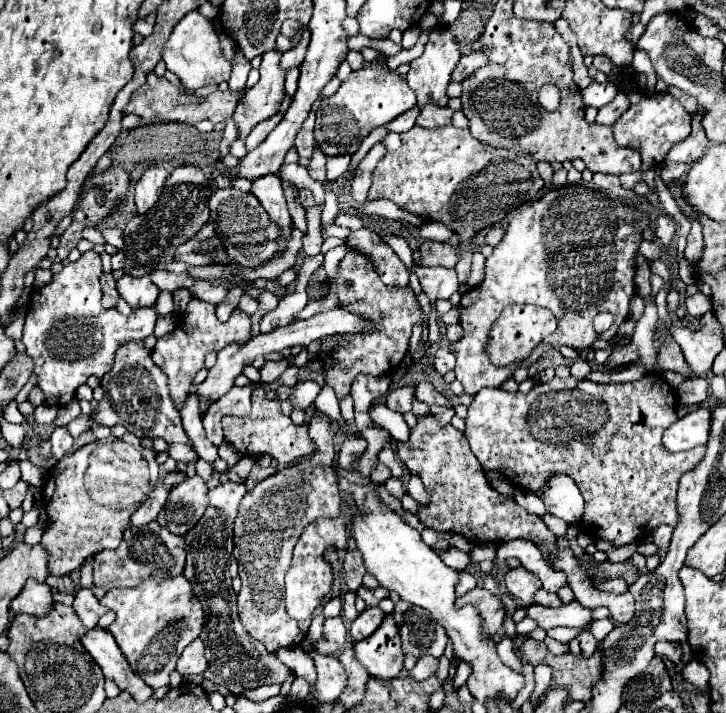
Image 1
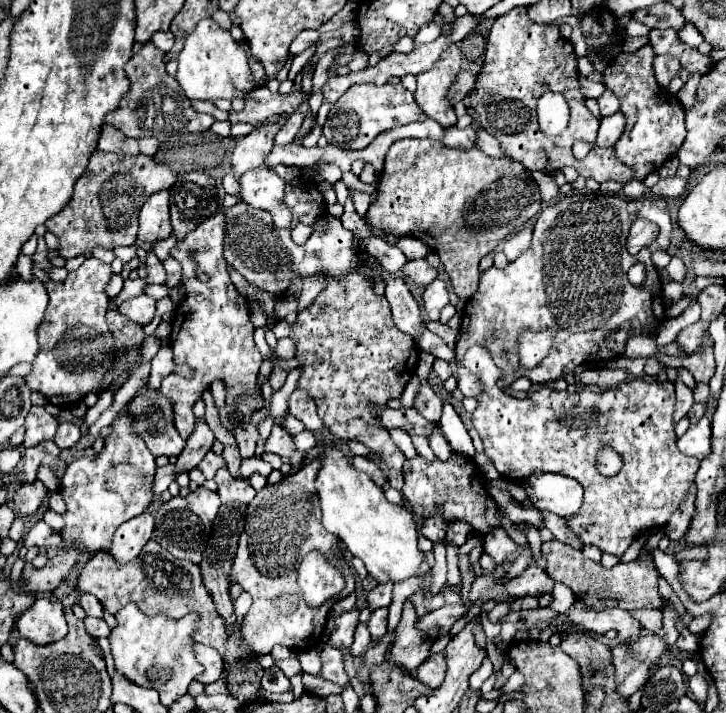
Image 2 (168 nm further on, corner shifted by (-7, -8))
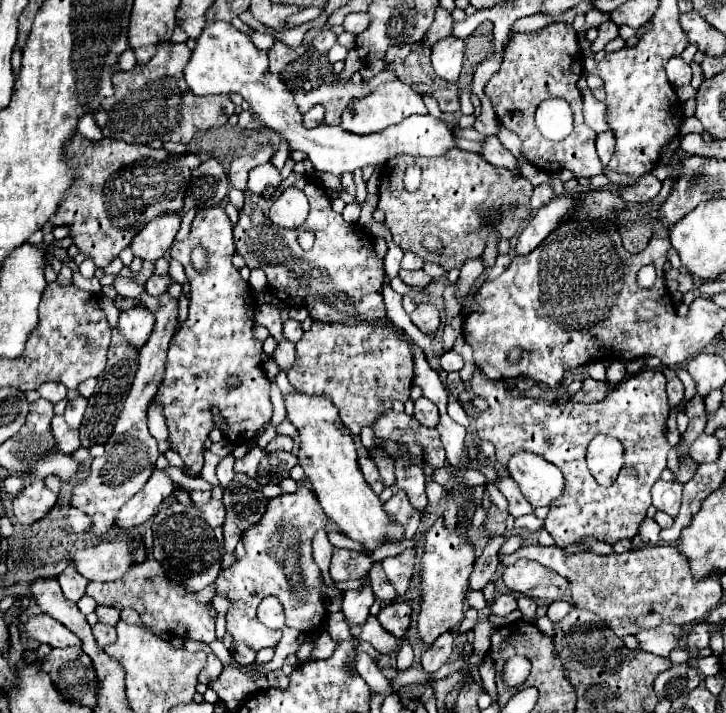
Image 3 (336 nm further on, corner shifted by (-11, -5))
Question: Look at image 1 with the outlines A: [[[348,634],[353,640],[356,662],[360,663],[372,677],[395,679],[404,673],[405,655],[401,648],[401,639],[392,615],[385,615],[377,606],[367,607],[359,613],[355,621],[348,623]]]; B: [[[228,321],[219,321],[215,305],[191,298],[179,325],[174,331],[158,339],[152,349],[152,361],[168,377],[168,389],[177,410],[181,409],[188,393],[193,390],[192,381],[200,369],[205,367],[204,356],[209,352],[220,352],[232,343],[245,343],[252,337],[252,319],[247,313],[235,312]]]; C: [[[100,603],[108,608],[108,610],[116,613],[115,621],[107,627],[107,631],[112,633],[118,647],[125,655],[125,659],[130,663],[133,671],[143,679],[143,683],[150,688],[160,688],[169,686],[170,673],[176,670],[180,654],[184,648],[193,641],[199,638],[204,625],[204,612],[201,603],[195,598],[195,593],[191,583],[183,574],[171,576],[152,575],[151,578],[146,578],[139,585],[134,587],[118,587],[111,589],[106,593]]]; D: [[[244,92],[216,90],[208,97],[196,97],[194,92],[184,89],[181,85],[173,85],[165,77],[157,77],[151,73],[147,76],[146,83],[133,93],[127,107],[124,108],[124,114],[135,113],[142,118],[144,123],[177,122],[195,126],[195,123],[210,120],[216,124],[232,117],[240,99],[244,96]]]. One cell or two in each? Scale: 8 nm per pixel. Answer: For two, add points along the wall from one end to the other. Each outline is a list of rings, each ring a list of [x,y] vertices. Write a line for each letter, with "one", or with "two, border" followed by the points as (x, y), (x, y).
A: two, border (385, 615), (381, 623), (368, 636), (354, 643)
B: one
C: one
D: one

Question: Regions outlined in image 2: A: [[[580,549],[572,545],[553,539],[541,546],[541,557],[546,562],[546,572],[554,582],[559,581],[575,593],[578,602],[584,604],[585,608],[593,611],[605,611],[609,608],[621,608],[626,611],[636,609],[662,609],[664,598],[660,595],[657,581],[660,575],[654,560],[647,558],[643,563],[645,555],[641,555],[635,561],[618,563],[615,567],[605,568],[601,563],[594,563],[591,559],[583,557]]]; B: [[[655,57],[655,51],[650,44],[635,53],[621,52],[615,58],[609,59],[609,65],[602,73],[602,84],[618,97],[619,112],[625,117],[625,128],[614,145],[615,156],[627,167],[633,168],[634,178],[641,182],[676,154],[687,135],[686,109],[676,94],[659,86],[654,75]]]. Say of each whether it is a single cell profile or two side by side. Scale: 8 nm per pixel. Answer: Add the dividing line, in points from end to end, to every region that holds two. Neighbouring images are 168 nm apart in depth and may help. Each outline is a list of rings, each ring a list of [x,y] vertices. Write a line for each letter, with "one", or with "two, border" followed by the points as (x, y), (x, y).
A: one
B: one

